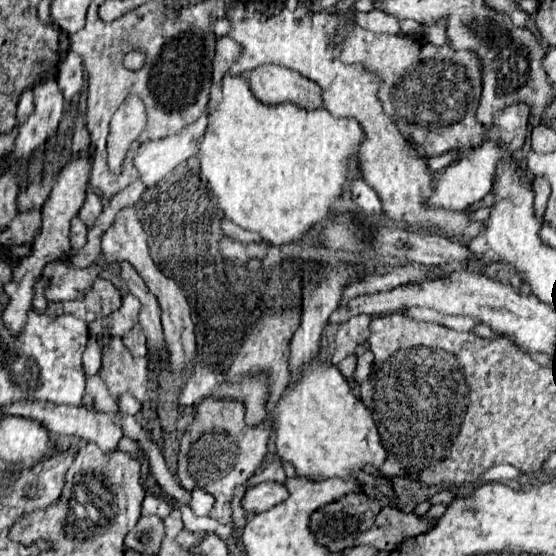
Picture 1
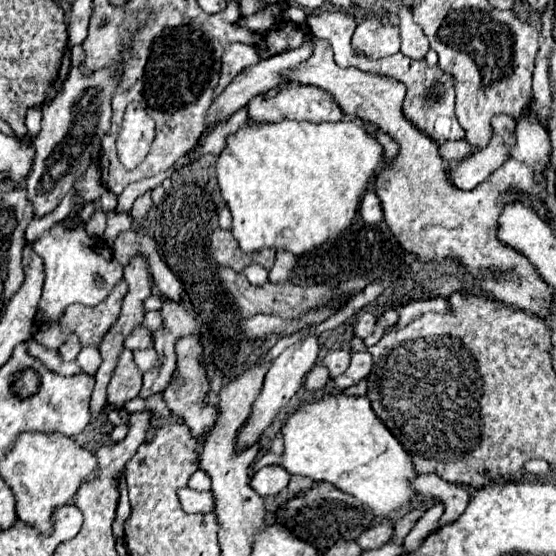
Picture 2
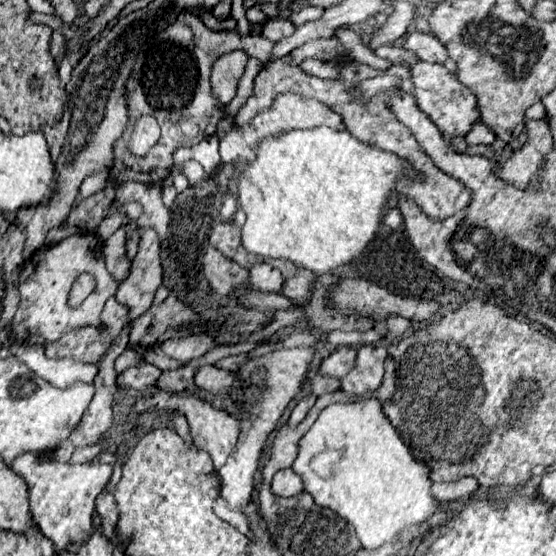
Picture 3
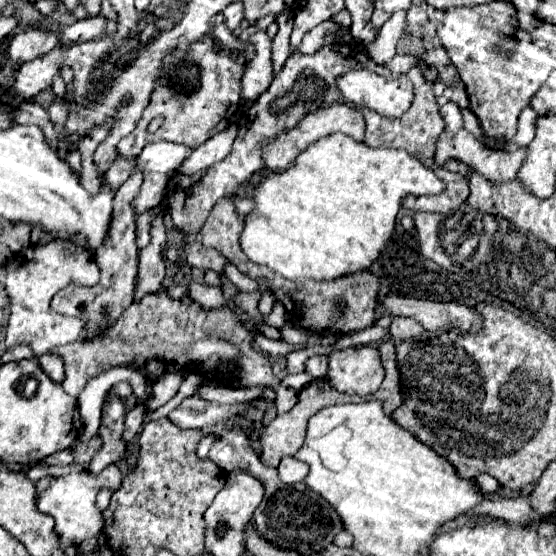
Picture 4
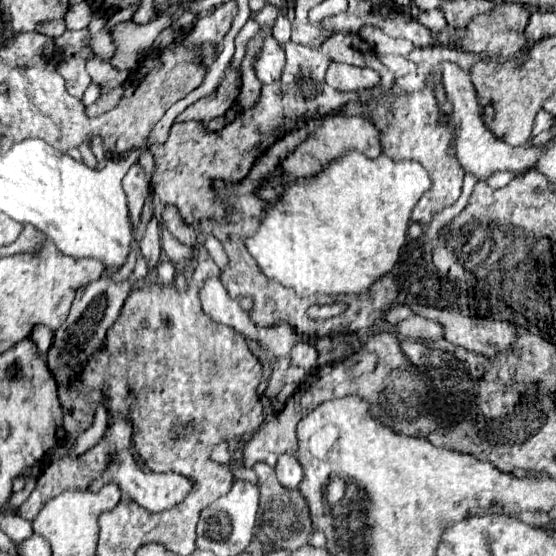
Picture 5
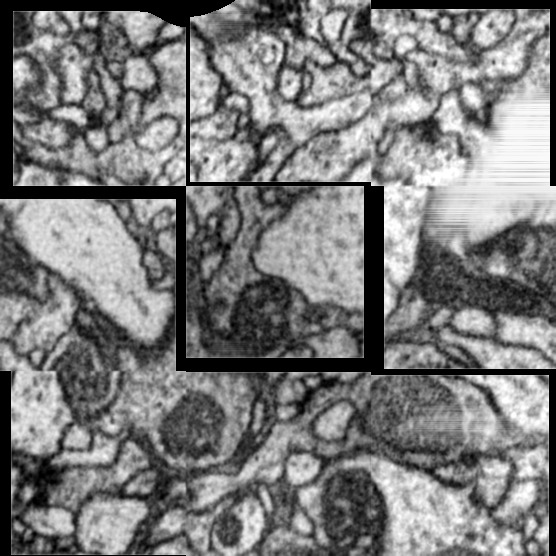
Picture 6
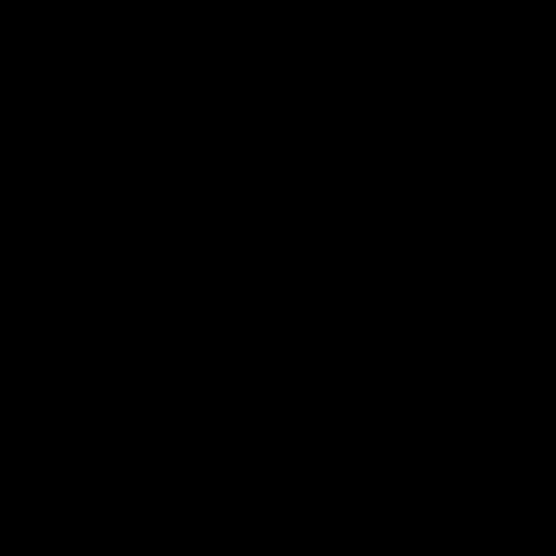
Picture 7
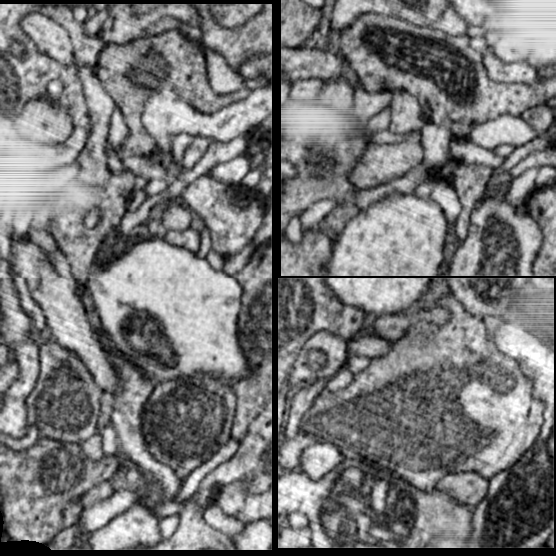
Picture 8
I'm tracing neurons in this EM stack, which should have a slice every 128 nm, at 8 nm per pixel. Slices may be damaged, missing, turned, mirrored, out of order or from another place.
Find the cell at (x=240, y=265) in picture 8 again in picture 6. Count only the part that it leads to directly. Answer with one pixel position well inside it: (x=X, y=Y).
(x=213, y=261)

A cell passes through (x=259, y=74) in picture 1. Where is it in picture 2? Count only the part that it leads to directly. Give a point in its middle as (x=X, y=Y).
(x=307, y=103)

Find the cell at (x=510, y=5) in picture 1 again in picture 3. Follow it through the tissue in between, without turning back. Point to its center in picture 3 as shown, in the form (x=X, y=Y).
(x=546, y=10)

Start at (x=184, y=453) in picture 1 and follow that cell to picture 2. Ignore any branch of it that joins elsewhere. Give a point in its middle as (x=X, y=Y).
(x=241, y=510)

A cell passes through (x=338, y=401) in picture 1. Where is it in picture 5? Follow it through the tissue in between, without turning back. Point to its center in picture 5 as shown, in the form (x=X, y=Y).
(x=417, y=493)

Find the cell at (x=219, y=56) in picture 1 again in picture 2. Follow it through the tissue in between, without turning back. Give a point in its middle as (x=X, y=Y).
(x=239, y=57)

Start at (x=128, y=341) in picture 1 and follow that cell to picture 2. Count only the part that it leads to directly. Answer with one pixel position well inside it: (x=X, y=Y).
(x=146, y=360)

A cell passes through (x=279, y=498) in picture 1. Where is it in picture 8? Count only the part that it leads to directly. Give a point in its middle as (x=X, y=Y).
(x=317, y=461)

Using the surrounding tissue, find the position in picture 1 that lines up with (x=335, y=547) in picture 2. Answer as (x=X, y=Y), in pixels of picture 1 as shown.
(x=337, y=555)

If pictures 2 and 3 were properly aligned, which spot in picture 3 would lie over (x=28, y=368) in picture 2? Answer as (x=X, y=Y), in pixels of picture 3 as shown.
(x=18, y=373)

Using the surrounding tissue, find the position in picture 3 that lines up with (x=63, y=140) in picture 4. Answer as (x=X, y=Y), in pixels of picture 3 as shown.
(x=71, y=146)

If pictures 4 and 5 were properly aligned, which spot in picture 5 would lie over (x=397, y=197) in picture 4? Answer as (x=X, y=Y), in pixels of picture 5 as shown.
(x=402, y=204)

